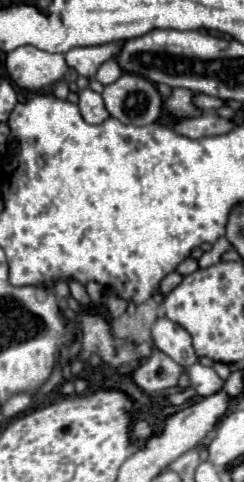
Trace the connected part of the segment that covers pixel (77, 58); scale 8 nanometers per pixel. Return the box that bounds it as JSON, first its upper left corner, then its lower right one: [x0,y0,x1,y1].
[66,42,122,78]

